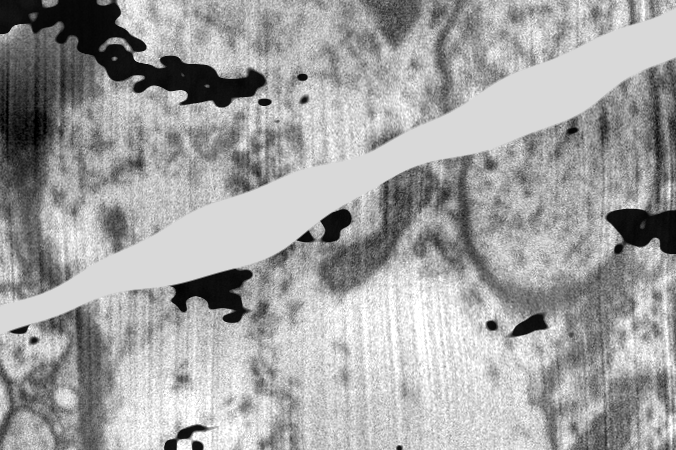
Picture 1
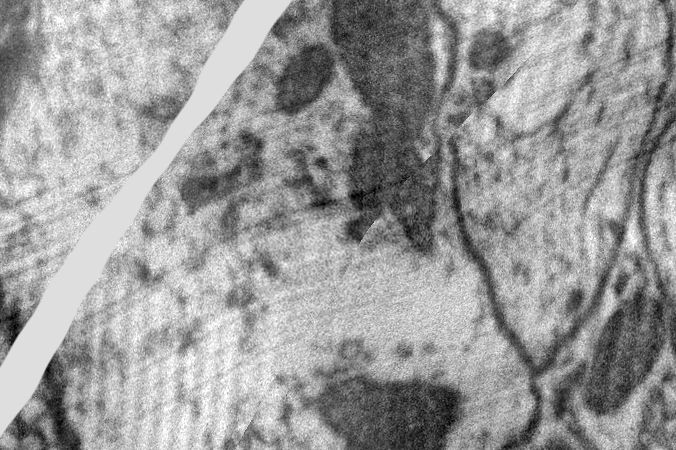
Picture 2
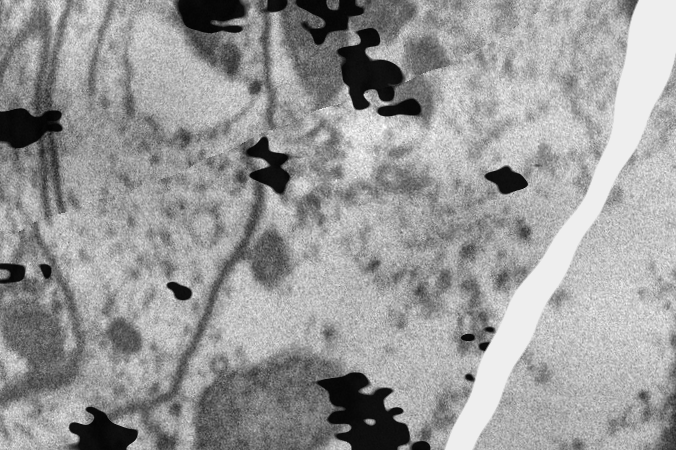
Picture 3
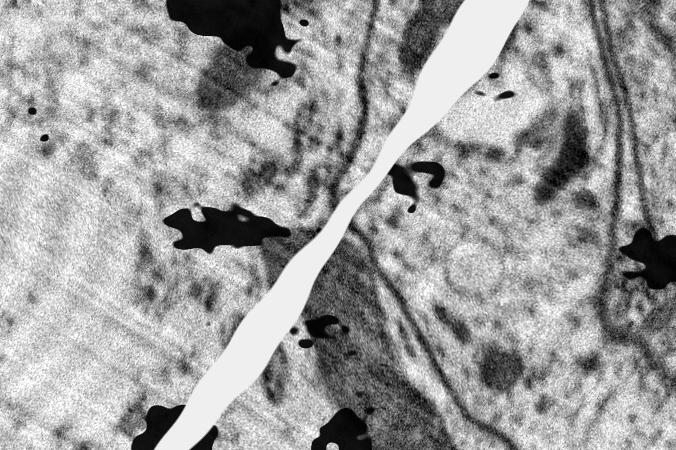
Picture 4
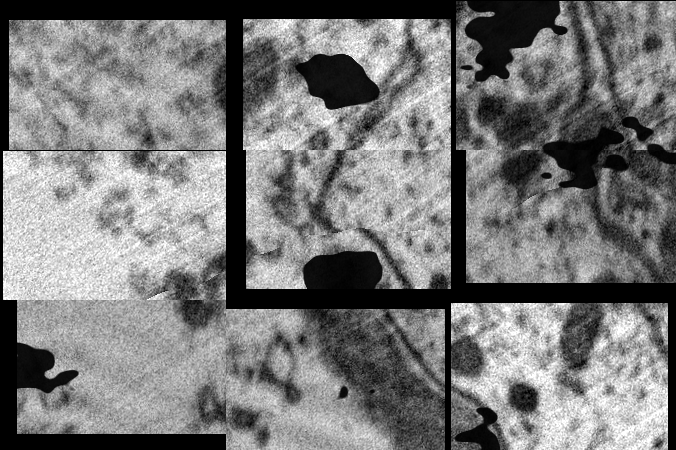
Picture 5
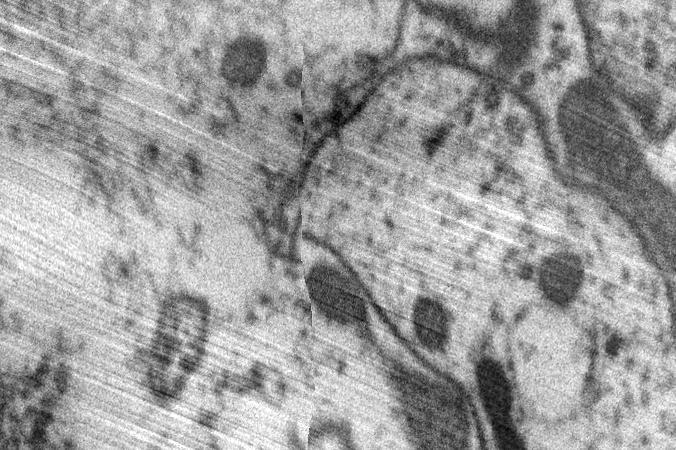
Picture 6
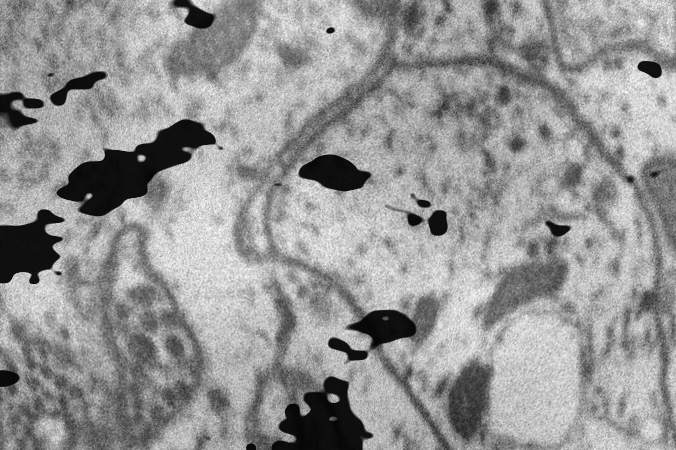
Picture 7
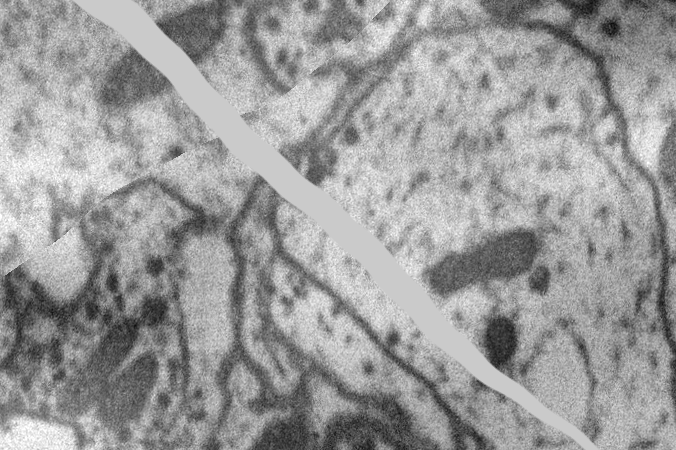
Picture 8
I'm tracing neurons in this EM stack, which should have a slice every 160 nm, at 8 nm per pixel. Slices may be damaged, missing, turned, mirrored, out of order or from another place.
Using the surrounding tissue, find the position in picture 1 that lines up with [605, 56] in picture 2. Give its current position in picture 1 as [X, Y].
[562, 41]

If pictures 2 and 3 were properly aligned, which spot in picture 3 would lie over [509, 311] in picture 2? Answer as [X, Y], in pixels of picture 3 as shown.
[169, 311]

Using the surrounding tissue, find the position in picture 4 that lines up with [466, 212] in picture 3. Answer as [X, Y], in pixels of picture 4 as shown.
[164, 193]

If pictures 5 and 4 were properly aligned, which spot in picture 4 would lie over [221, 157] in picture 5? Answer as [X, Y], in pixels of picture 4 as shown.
[211, 141]

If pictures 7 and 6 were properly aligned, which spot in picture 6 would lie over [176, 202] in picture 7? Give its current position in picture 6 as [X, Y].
[187, 207]

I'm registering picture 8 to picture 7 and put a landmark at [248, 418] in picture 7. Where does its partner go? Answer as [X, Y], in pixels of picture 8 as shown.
[240, 417]

